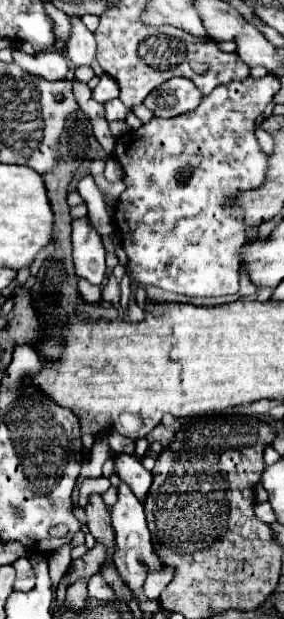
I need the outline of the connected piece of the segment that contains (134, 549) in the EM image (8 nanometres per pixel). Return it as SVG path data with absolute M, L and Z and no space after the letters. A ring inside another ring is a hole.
M123 481L120 482L118 488L117 503L111 507L111 521L113 521L113 529L115 529L115 537L117 537L117 547L115 547L115 555L113 555L117 571L119 571L121 579L133 591L135 599L145 601L147 597L141 593L141 585L145 581L145 567L139 565L137 559L143 559L149 565L149 569L157 569L157 565L161 565L161 561L155 555L153 545L151 545L151 535L149 535L149 529L147 529L147 523L145 523L143 505L137 501L137 497L133 497L133 492Z

